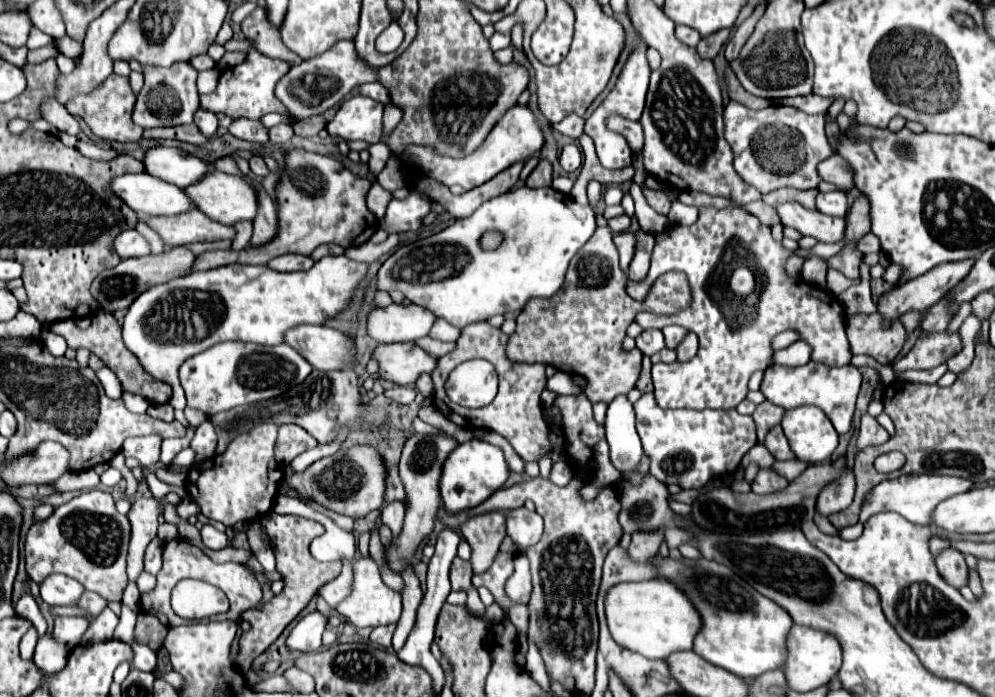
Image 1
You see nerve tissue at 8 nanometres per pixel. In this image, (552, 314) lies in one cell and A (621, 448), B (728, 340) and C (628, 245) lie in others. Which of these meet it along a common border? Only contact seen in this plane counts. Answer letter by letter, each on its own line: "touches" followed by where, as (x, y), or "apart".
A: touches (617, 395)
B: touches (628, 293)
C: touches (618, 254)

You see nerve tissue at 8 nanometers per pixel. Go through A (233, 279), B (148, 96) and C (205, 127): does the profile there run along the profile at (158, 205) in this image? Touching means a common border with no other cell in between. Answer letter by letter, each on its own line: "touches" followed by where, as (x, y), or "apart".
A: apart
B: apart
C: apart

